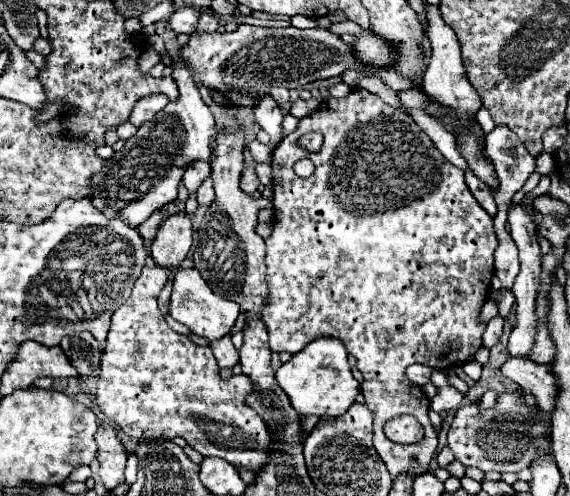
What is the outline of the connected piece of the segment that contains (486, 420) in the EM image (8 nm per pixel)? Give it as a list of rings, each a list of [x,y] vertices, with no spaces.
[[[504,392],[488,412],[480,412],[474,404],[462,406],[450,426],[448,446],[454,452],[454,458],[464,466],[476,466],[484,472],[518,472],[530,464],[528,460],[534,458],[536,450],[548,448],[548,436],[550,420],[524,408],[518,392]]]

